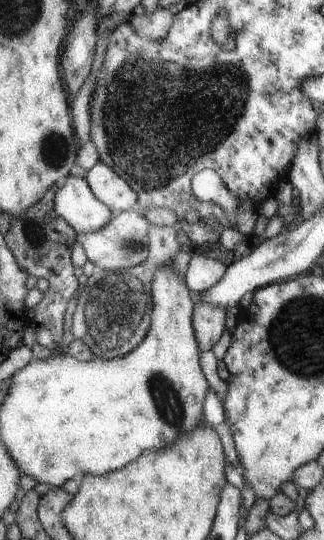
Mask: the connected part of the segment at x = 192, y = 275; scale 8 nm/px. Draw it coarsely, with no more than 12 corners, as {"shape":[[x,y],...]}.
{"shape":[[192,255],[184,278],[203,293],[226,275],[227,263]]}

